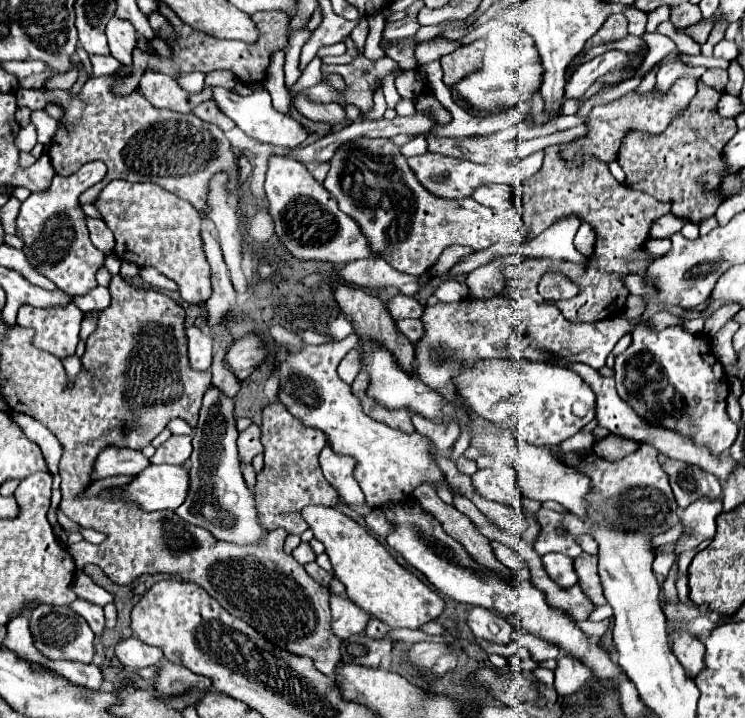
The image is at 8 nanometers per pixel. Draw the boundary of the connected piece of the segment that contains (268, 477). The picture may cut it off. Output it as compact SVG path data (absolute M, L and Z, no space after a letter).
M270 403L262 411L262 445L264 445L264 469L256 481L256 509L260 521L268 529L286 529L288 533L302 535L308 523L302 519L306 505L338 507L338 491L324 479L318 465L318 455L326 445L326 435L316 427L306 427L294 417L282 403Z

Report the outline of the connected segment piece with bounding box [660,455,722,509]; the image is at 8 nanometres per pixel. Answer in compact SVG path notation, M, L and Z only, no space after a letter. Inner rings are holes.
M660 455L660 465L666 469L670 477L670 485L676 497L676 503L684 509L698 497L720 497L722 487L720 481L696 465L688 465L678 459L670 459L666 455Z

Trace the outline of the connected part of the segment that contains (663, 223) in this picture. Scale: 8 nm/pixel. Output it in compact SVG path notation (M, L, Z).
M672 213L662 215L660 219L654 221L654 225L652 225L652 229L650 229L650 235L652 235L654 239L666 239L666 237L670 237L672 233L680 231L682 223L686 223L686 219L680 219L680 217L676 217L676 215L672 215Z

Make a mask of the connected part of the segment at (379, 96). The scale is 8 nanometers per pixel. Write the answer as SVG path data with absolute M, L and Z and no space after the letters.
M376 81L376 89L374 89L374 109L366 115L362 115L362 119L380 119L384 117L386 111L386 101L384 101L384 93L382 93L382 85L380 81Z

